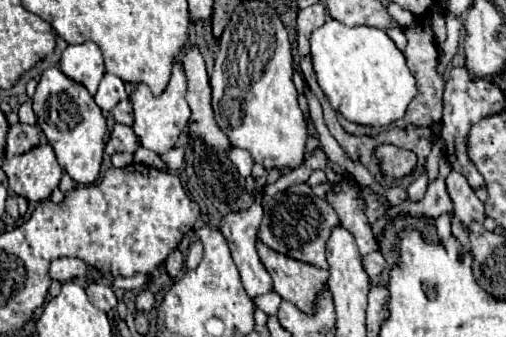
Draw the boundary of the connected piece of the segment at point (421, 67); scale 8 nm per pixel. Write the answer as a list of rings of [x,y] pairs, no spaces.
[[[427,16],[417,18],[417,26],[415,28],[407,28],[405,30],[407,36],[407,48],[405,48],[405,60],[409,70],[413,72],[413,76],[417,78],[417,96],[411,100],[405,116],[401,118],[401,128],[407,124],[421,124],[421,126],[433,126],[443,112],[443,88],[445,88],[445,80],[443,76],[437,72],[437,44],[435,44],[435,36],[429,24]]]

